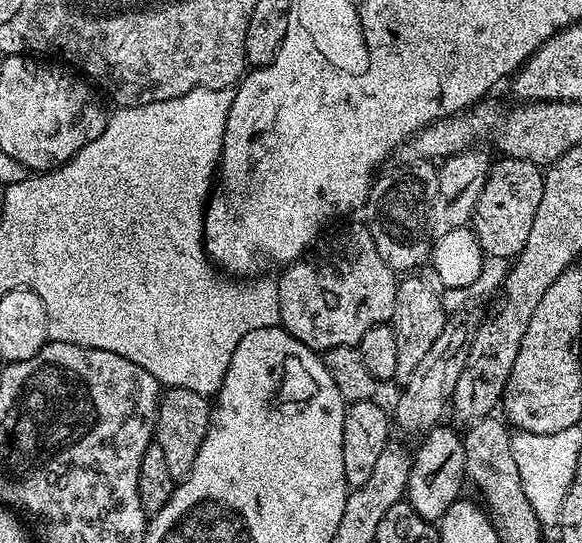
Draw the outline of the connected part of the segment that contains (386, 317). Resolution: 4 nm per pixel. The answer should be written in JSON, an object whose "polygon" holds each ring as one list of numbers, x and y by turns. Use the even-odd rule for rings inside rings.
{"polygon":[[361,221,328,234,319,237,276,278,282,329,315,352,357,346,368,328,389,323,399,284,396,271,380,260,380,252,376,252,376,244]]}

